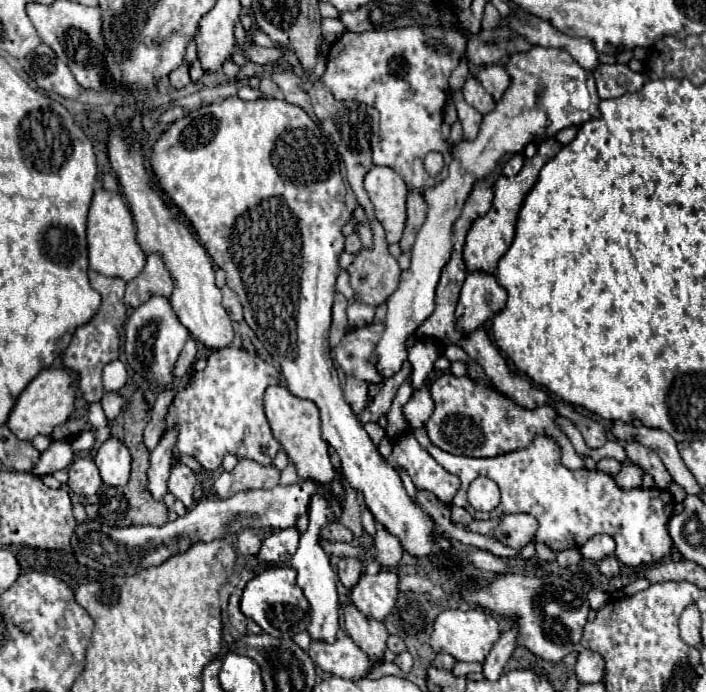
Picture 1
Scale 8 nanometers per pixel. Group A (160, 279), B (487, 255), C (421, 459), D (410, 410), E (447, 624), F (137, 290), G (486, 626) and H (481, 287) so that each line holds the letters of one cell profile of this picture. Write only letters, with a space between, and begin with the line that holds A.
A F
B
C
D
E G
H

